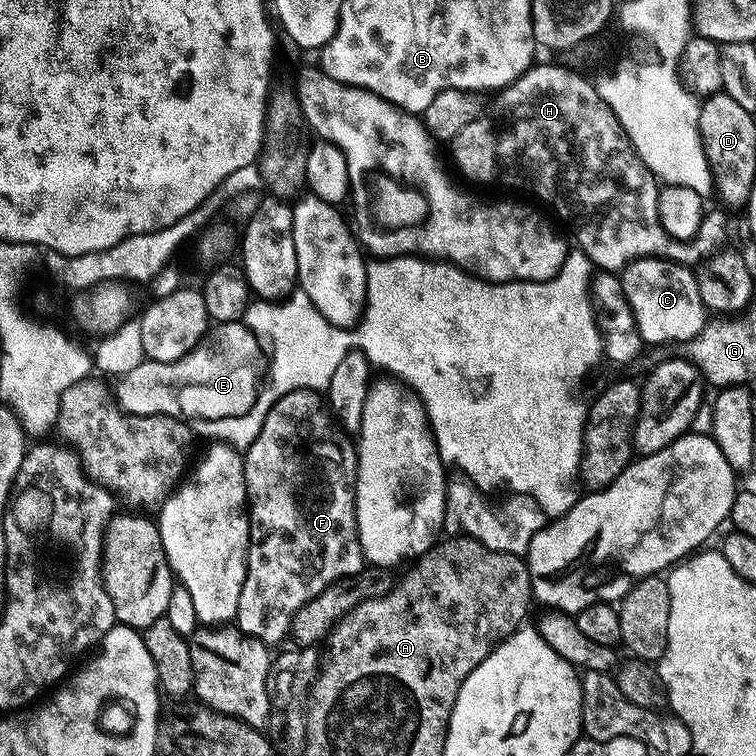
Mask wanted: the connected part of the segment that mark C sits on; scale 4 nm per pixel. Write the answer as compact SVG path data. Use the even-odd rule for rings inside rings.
M647 256L626 265L619 273L619 278L622 290L626 292L626 298L634 310L634 318L645 345L684 346L704 329L706 309L697 273L691 267L675 264L672 260L662 260L658 256Z

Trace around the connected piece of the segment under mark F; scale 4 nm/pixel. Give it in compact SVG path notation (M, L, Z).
M303 388L286 394L274 405L258 438L254 438L243 458L248 491L246 511L250 517L248 576L242 582L242 598L238 598L234 624L244 635L275 646L284 635L291 633L292 618L306 602L322 594L331 584L356 578L352 576L366 568L356 525L358 452L334 419L321 393Z

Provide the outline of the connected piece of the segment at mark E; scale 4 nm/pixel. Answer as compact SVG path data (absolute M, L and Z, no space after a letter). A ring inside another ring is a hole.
M243 322L219 325L218 331L216 337L174 362L144 358L141 364L133 363L126 375L115 381L116 388L114 384L114 400L120 411L130 416L175 416L192 422L249 412L266 376L265 345Z

